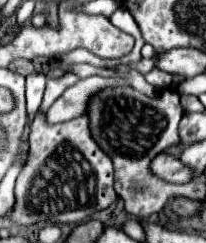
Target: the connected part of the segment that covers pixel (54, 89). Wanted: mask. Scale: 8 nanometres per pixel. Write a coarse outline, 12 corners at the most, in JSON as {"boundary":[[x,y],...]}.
{"boundary":[[62,75],[46,81],[42,109],[48,109],[78,75]]}

